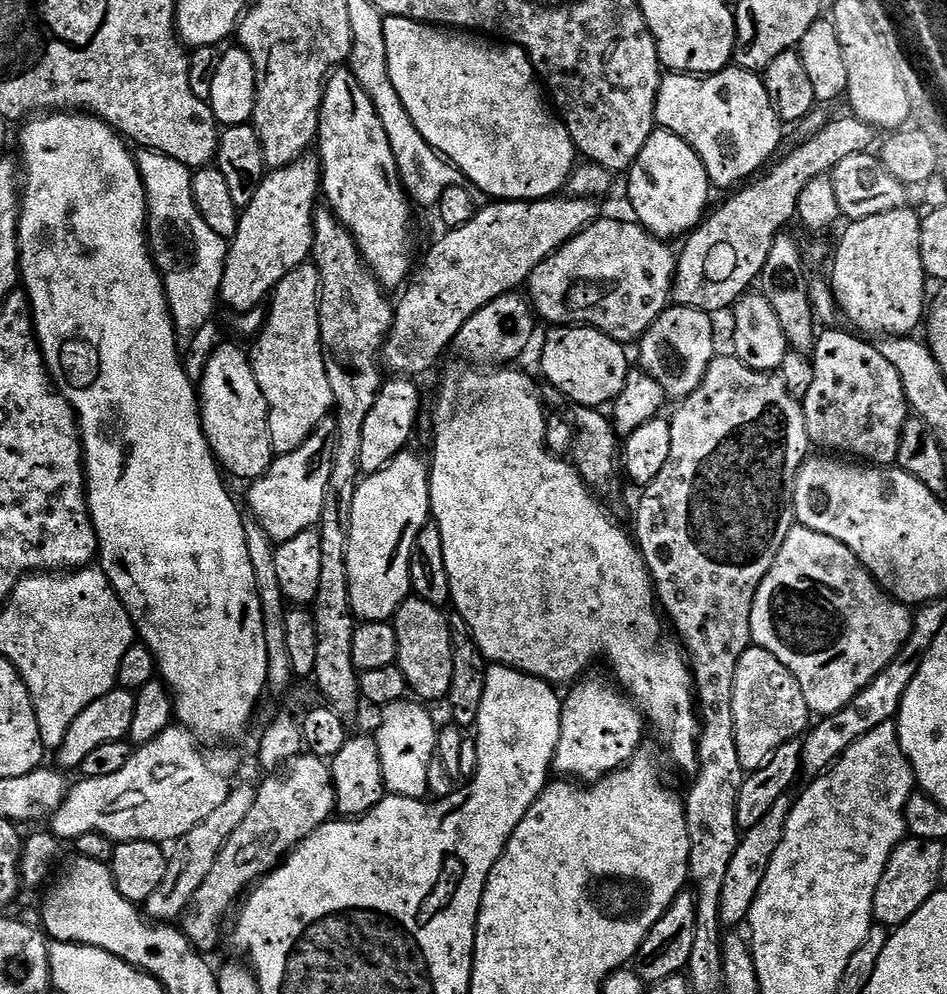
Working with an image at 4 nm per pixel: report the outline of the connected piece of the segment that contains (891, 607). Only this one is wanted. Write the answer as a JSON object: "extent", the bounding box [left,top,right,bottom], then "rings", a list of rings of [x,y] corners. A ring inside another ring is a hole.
{"extent":[750,526,913,718],"rings":[[[793,526],[790,534],[786,534],[786,542],[782,542],[782,550],[778,550],[778,558],[774,558],[774,566],[770,566],[766,578],[762,578],[758,586],[750,614],[750,630],[752,631],[752,644],[774,654],[774,658],[778,658],[778,662],[782,662],[782,666],[786,666],[786,670],[794,674],[798,686],[802,686],[802,698],[806,698],[809,713],[823,718],[833,716],[838,710],[848,707],[851,700],[900,653],[902,646],[908,642],[908,635],[912,633],[912,617],[913,613],[899,600],[888,595],[880,587],[879,582],[865,570],[859,558],[849,548],[842,546],[842,542],[826,534],[818,534],[818,530]]]}

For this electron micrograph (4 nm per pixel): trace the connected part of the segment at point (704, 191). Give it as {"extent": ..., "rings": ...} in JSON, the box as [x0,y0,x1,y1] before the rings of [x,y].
{"extent":[627,130,708,238],"rings":[[[657,130],[642,146],[642,154],[627,173],[628,200],[640,227],[661,238],[687,237],[705,219],[708,208],[708,175],[698,154],[672,132]]]}

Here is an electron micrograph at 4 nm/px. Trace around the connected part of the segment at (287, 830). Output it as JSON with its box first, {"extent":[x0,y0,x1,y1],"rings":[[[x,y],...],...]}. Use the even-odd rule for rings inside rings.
{"extent":[182,754,336,954],"rings":[[[296,754],[287,761],[283,772],[284,776],[268,774],[264,781],[259,781],[250,812],[222,846],[214,866],[210,869],[210,874],[207,874],[206,880],[193,894],[192,900],[182,915],[182,931],[196,951],[201,954],[209,954],[208,952],[214,951],[219,946],[220,931],[224,928],[224,919],[227,918],[228,911],[230,911],[230,916],[234,905],[245,895],[246,890],[251,889],[272,869],[280,867],[288,853],[295,850],[310,834],[314,834],[314,830],[318,830],[323,824],[327,824],[329,820],[333,819],[336,809],[336,791],[329,761],[311,754]]]}

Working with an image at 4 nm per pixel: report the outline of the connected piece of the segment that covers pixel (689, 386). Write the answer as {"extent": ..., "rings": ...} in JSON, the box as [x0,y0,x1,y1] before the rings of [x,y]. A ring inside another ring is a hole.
{"extent":[638,306,717,402],"rings":[[[669,306],[649,326],[646,334],[640,337],[638,341],[638,347],[640,347],[639,367],[648,372],[650,378],[654,378],[654,382],[658,382],[658,386],[662,386],[664,395],[669,401],[679,402],[685,400],[690,394],[694,394],[694,390],[698,390],[698,386],[702,382],[702,378],[706,374],[710,362],[717,355],[716,332],[712,329],[712,320],[713,317],[702,310]]]}

